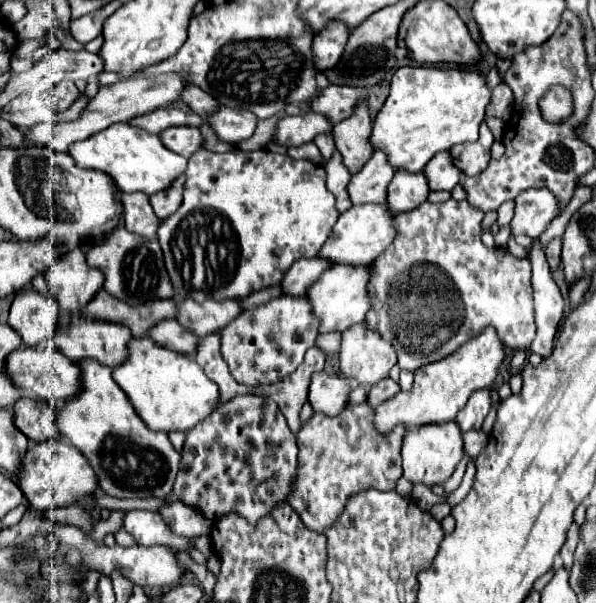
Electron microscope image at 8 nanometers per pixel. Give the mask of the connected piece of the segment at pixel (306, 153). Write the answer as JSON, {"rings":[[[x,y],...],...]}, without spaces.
{"rings":[[[304,143],[300,147],[288,147],[288,155],[292,159],[306,159],[306,161],[312,161],[316,165],[322,165],[322,161],[324,161],[314,143]]]}

